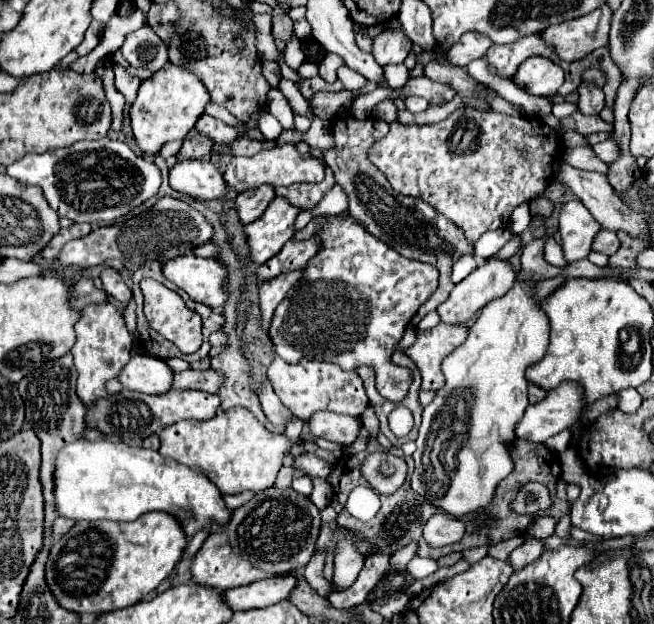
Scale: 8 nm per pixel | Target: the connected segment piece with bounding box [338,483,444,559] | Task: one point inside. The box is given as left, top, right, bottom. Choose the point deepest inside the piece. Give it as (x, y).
(400, 521)

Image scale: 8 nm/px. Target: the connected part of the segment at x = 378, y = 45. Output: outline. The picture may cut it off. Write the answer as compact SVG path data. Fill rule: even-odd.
M382 31L380 35L374 37L372 55L376 63L384 67L388 63L404 63L410 49L412 49L412 43L404 35L404 31Z

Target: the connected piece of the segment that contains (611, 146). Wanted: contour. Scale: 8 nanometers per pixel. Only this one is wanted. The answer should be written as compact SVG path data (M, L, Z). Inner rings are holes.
M610 137L608 141L604 141L604 143L592 145L592 149L594 149L596 157L598 157L600 161L604 161L604 163L612 163L612 161L618 159L618 155L620 155L620 149L618 149L618 145L616 145L616 141L614 141L612 137Z

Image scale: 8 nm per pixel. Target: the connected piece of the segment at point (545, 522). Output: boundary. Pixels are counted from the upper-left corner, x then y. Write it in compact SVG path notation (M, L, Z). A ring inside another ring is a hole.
M536 517L530 527L528 527L528 533L532 533L534 537L550 537L554 535L554 529L556 529L556 519L554 517Z

